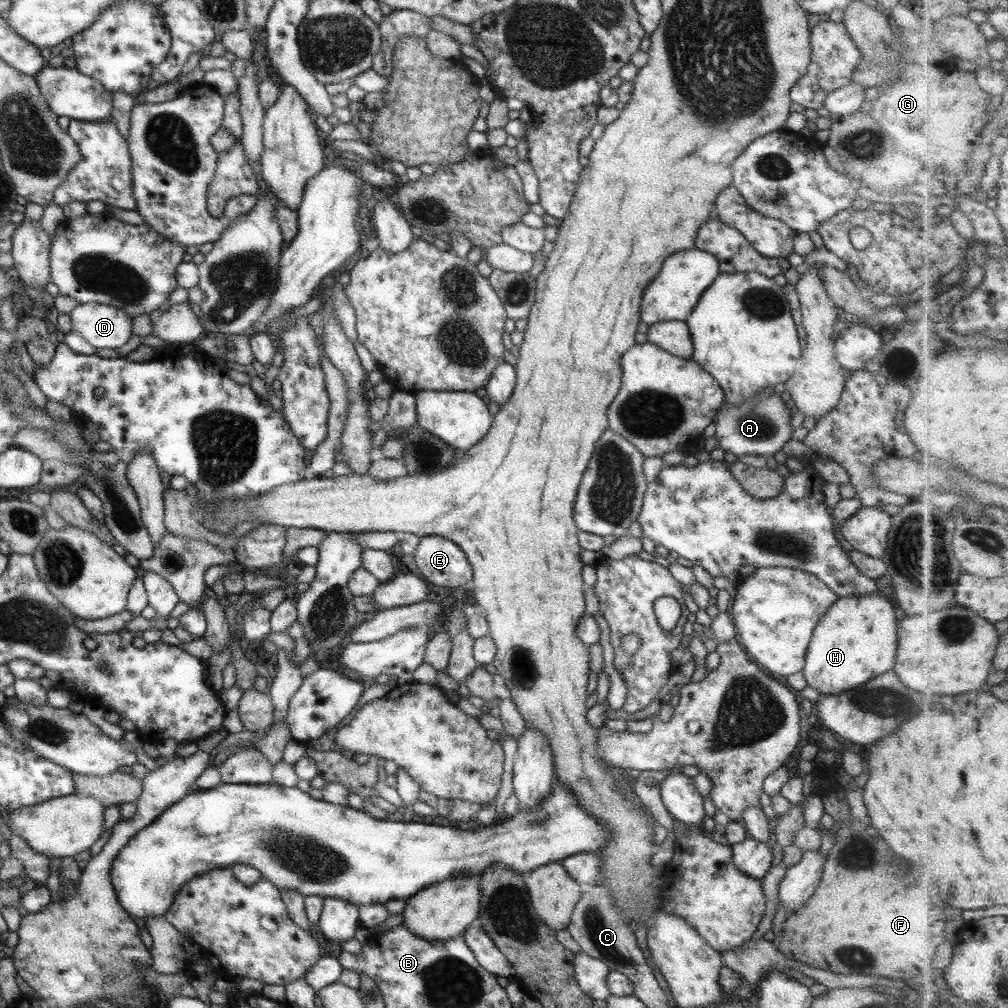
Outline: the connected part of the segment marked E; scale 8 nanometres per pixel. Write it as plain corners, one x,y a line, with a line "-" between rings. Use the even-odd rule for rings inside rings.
420,537
413,554
414,566
426,583
461,591
472,580
472,568
465,554
446,538

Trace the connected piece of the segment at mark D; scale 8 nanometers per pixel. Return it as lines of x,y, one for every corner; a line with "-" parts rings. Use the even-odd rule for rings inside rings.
88,302
78,304
68,315
71,331
93,348
118,349
131,338
131,318
117,307

